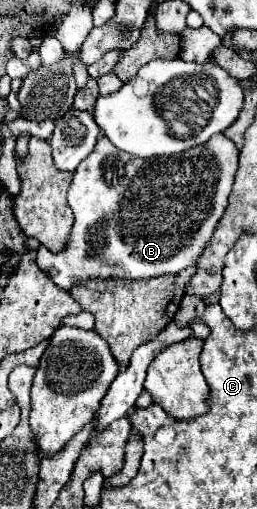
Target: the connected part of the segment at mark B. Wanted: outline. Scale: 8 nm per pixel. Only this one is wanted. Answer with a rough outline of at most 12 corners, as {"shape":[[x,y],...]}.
{"shape":[[99,137],[73,173],[63,253],[37,267],[171,275],[199,259],[239,151],[141,159]]}

